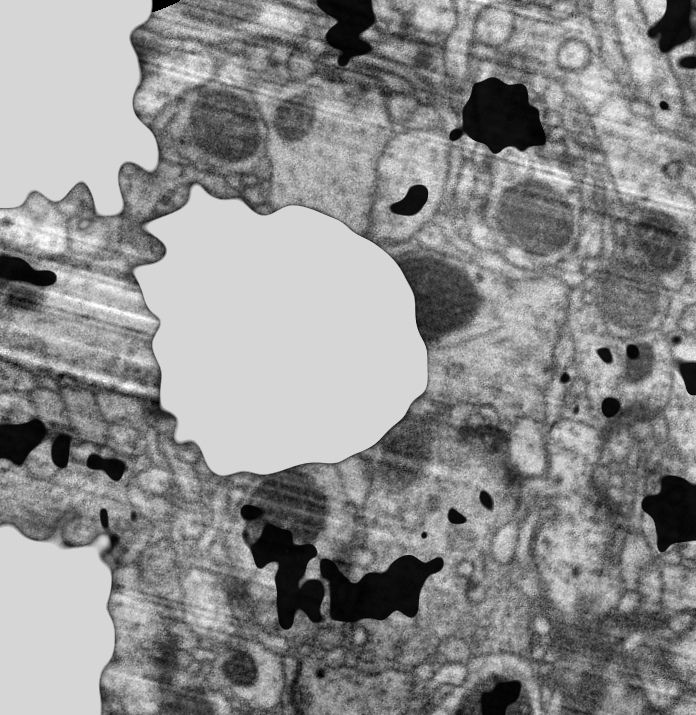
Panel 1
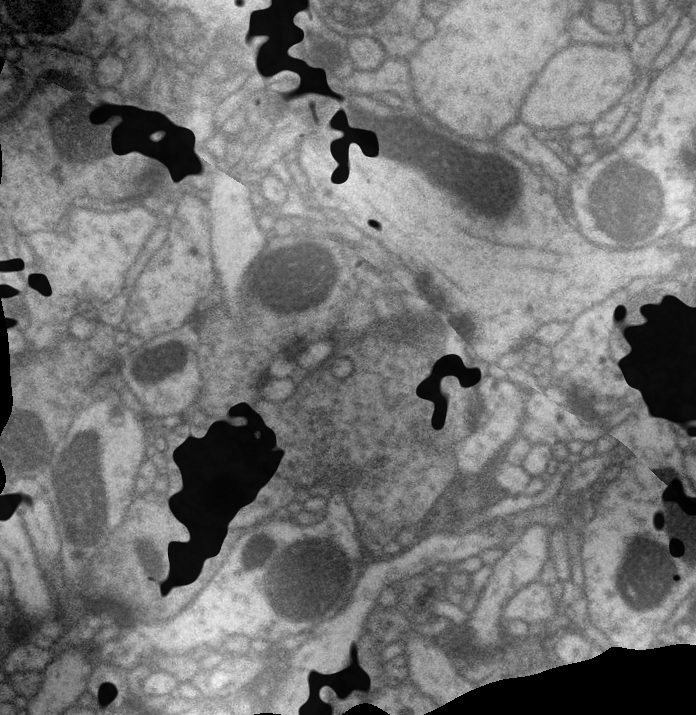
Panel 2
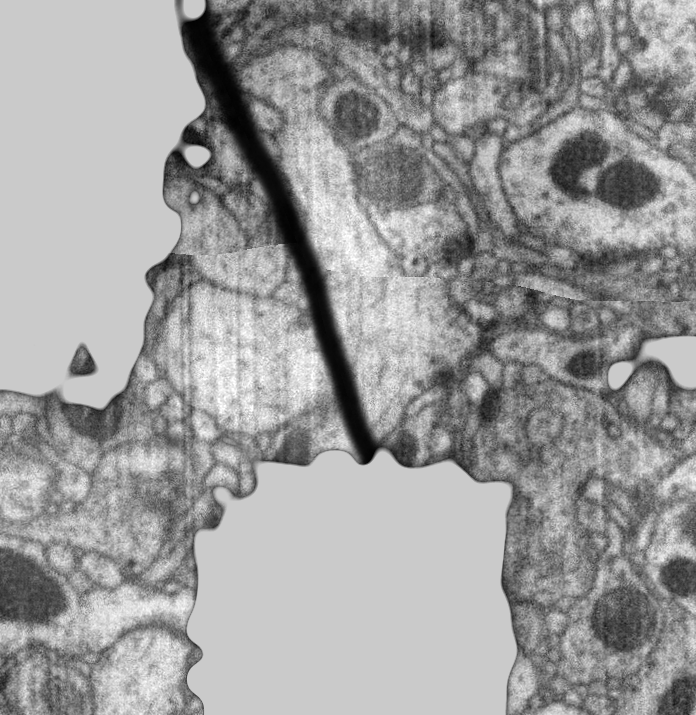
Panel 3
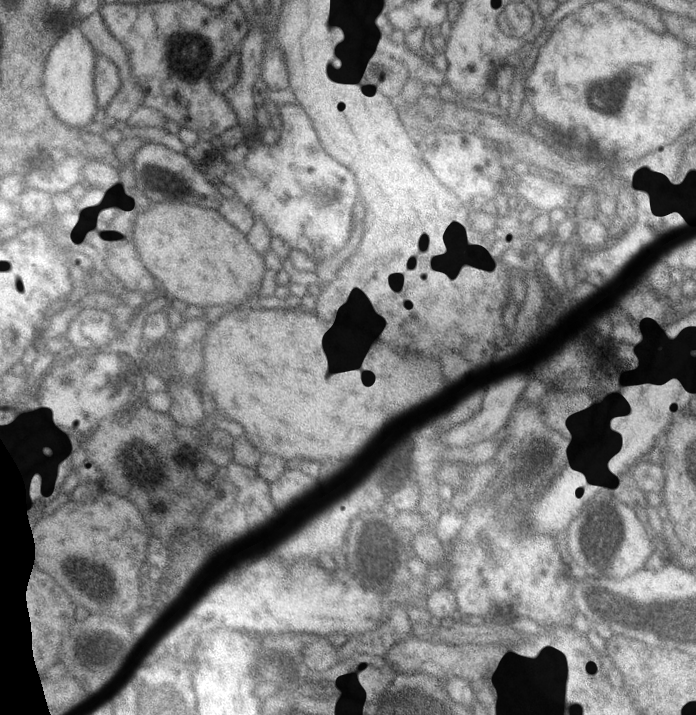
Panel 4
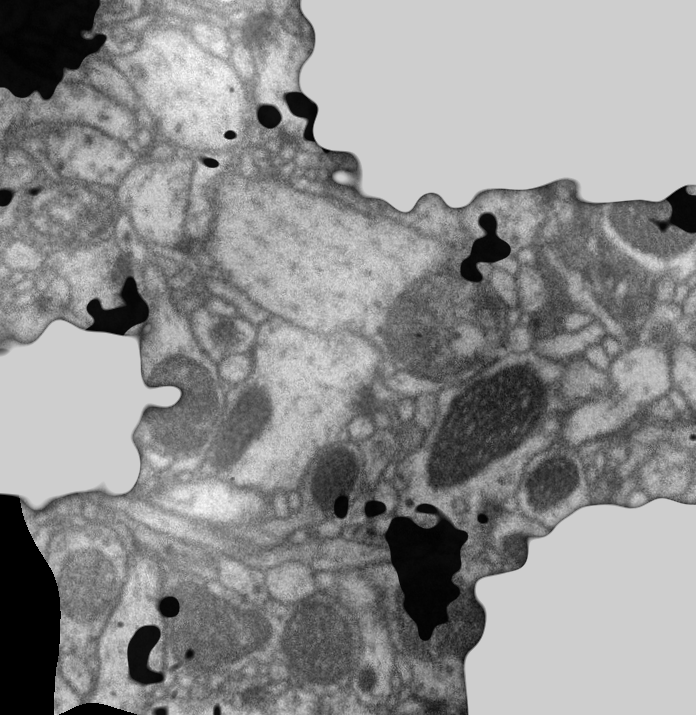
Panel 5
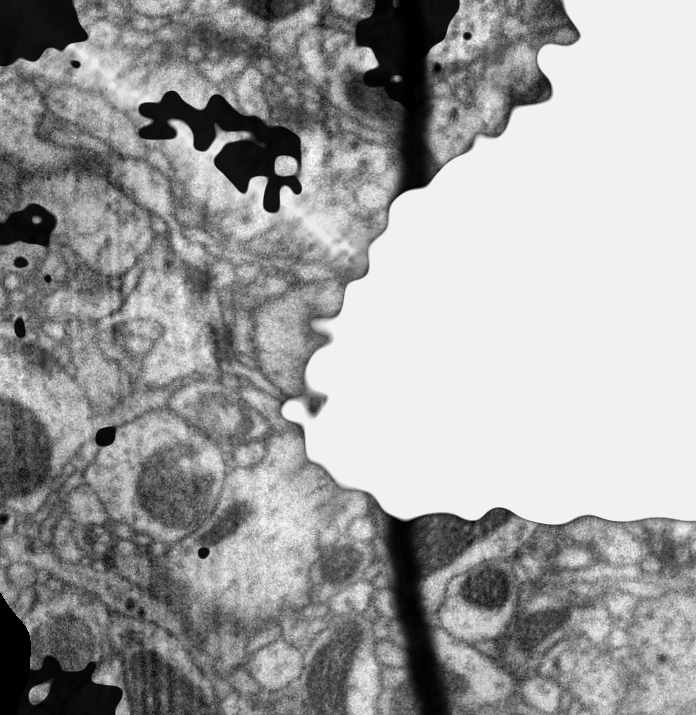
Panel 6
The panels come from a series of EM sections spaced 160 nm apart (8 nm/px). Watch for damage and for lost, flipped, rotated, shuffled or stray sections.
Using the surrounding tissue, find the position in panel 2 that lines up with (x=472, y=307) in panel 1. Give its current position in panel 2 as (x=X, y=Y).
(x=524, y=229)

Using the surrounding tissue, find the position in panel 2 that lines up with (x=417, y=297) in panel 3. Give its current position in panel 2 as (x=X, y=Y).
(x=535, y=309)

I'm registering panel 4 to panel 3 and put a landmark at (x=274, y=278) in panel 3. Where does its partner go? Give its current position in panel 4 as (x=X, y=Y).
(x=265, y=291)

